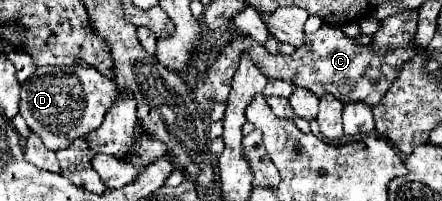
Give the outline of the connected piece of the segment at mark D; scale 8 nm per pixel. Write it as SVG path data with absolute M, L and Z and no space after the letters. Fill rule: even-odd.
M82 61L68 67L36 67L36 71L22 83L20 115L48 149L58 151L62 149L62 143L68 143L68 139L80 139L88 135L88 131L100 127L108 107L114 103L114 95L116 83Z

